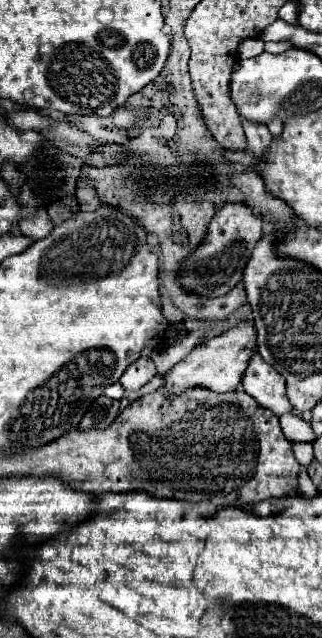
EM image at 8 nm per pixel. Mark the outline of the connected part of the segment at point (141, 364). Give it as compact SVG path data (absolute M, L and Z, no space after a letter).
M140 358L126 368L126 372L120 378L120 384L124 386L124 390L140 390L154 374L156 374L154 362L150 358Z

